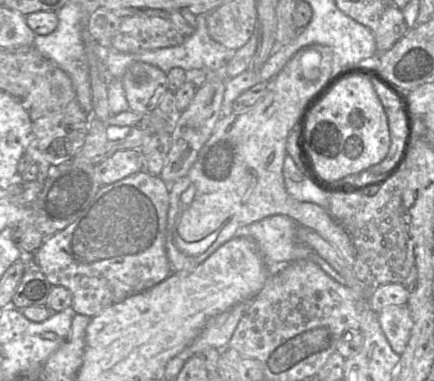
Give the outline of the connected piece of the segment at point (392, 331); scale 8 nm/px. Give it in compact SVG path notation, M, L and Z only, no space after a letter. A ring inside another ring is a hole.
M387 306L378 313L380 327L395 353L401 355L409 341L413 321L409 307Z

